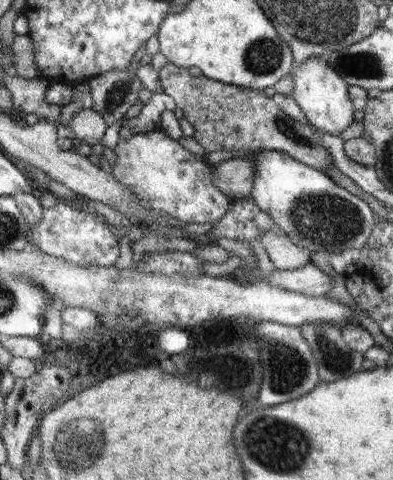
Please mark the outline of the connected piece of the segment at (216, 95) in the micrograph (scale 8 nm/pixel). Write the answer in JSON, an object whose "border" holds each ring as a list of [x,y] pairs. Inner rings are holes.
{"border":[[[172,63],[162,67],[159,71],[159,80],[164,92],[174,98],[177,108],[183,111],[183,118],[187,119],[194,128],[194,135],[190,137],[189,142],[202,152],[213,152],[218,149],[226,151],[278,150],[294,159],[301,160],[302,163],[309,164],[310,167],[317,168],[321,173],[326,173],[333,163],[333,156],[313,128],[286,115],[286,112],[278,107],[277,102],[267,97],[261,90],[220,83],[206,76],[195,77],[190,75],[187,68],[178,67]]]}

